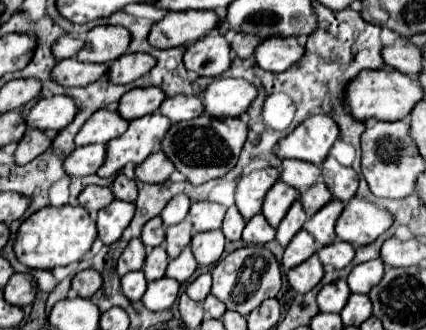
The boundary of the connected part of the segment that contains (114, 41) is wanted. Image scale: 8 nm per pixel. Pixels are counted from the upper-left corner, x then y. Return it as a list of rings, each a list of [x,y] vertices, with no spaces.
[[[96,26],[86,36],[86,46],[78,52],[80,62],[112,64],[128,52],[130,32],[124,26]]]

